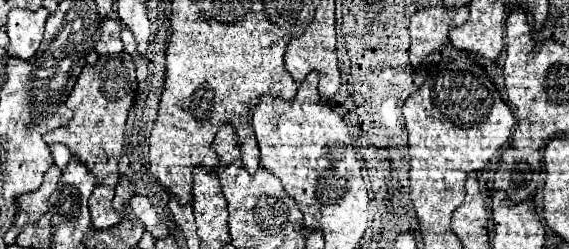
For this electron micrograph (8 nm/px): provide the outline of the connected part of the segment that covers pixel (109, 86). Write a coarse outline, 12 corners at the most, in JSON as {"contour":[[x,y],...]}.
{"contour":[[132,59],[86,65],[66,105],[64,143],[96,175],[96,229],[120,223],[120,181],[124,125],[138,83]]}

